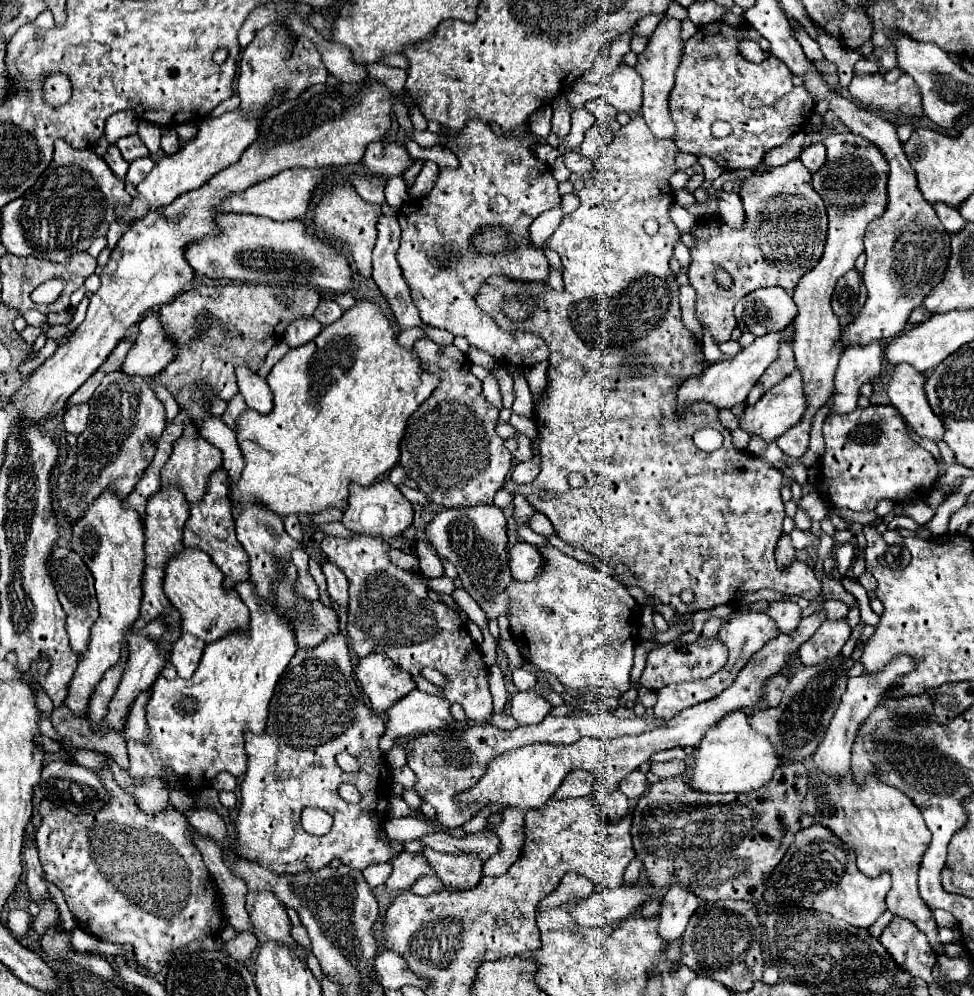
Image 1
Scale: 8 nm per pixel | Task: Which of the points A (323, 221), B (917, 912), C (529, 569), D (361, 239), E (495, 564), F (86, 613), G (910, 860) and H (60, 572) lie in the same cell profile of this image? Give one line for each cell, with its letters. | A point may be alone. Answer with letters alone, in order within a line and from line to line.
A D
B G
C
E
F H

